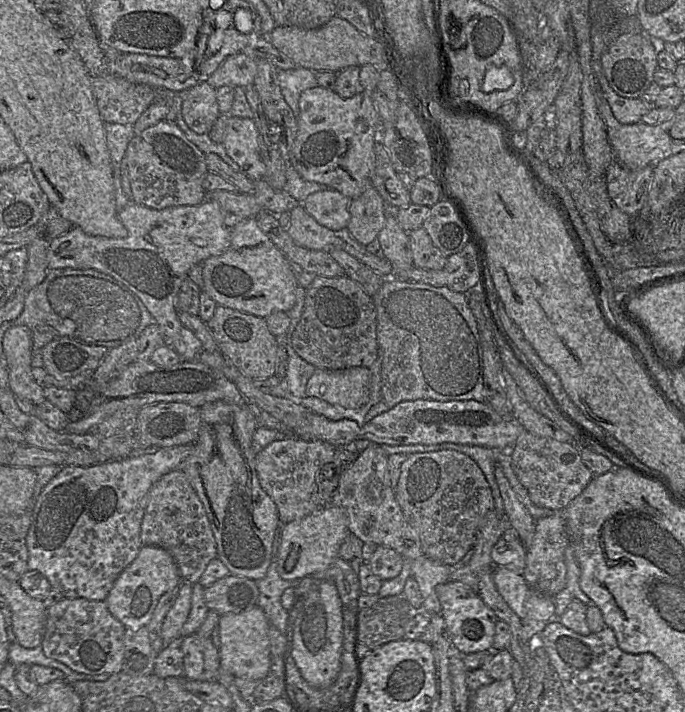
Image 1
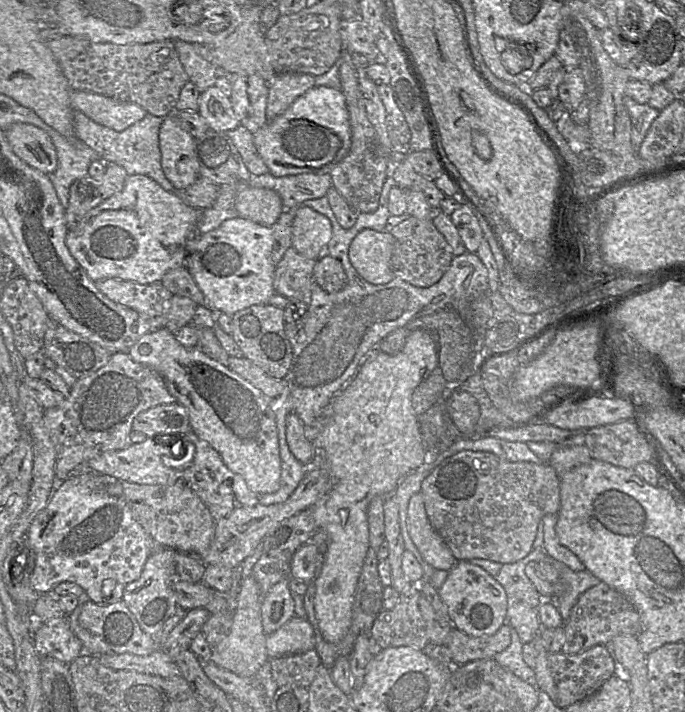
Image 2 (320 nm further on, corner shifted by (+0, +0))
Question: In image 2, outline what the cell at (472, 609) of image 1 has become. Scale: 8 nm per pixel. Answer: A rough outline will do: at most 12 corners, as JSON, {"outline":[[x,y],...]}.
{"outline":[[469,560],[438,589],[454,628],[480,637],[507,623],[503,586]]}

